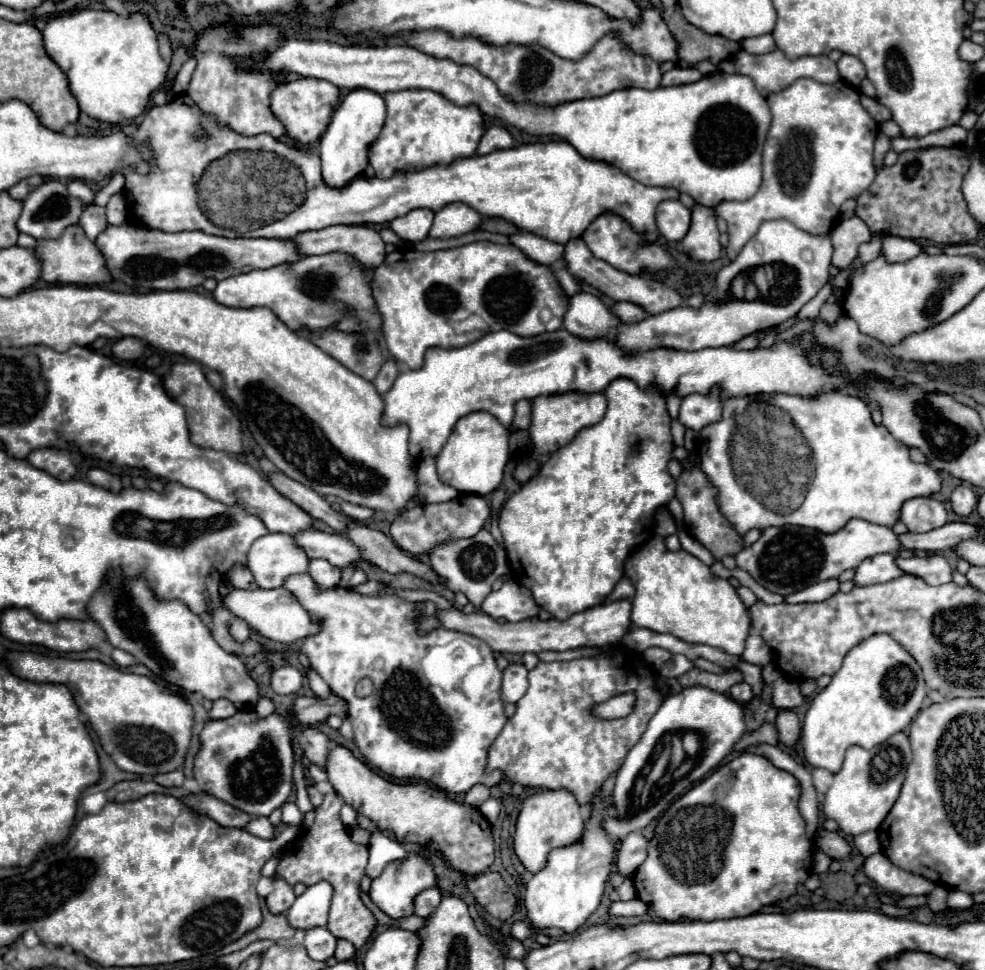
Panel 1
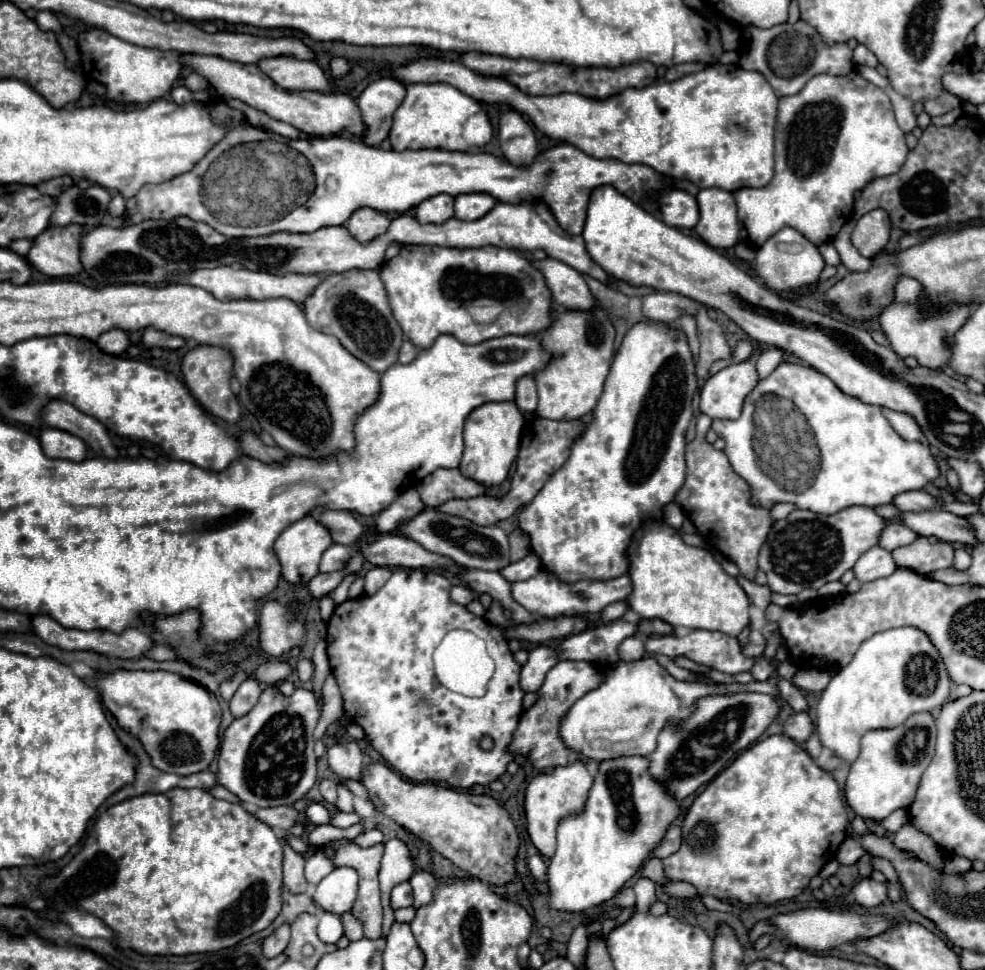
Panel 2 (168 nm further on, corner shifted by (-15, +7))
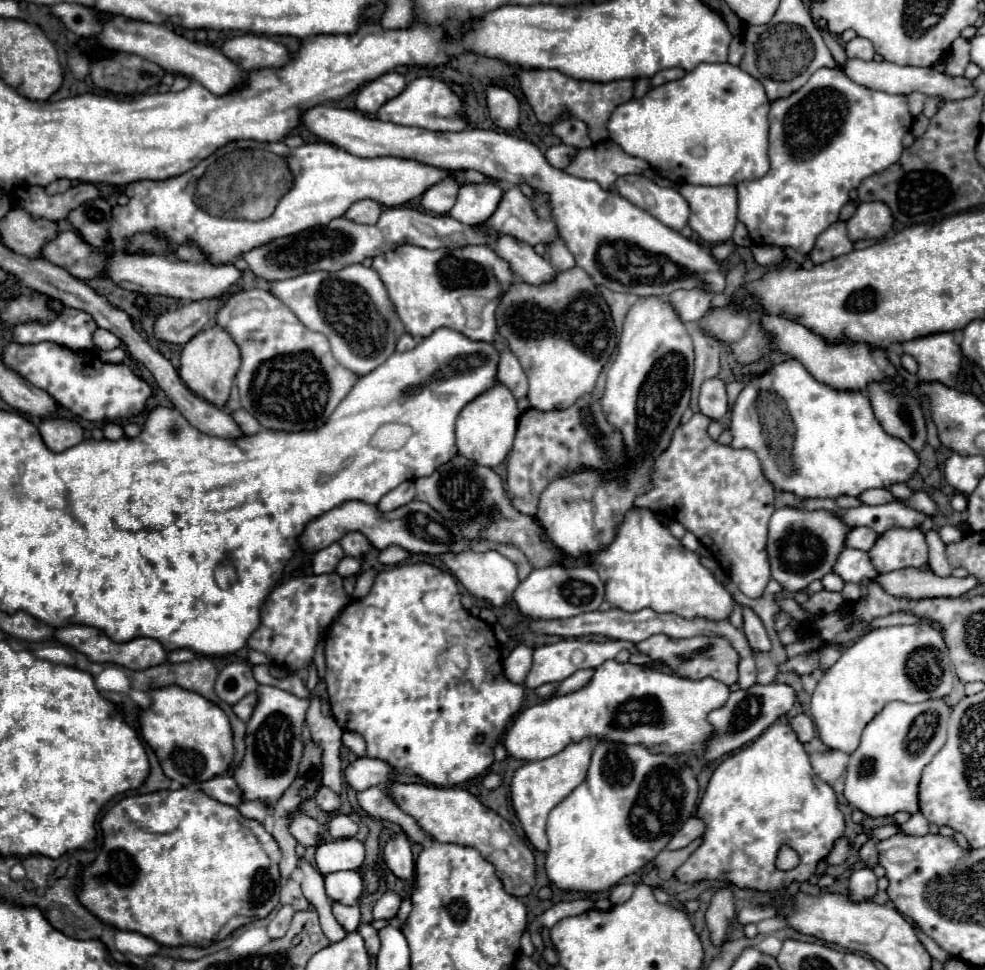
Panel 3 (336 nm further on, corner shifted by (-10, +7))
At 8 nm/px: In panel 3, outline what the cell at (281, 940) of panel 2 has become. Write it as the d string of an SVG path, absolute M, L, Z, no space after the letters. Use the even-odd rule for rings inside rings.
M290 905L280 907L280 911L276 913L276 917L274 917L274 919L270 921L270 925L266 927L268 937L270 937L270 939L280 939L280 937L284 937L286 931L288 931L288 925L290 925L290 921L292 921L292 915L294 915L294 909L290 909Z

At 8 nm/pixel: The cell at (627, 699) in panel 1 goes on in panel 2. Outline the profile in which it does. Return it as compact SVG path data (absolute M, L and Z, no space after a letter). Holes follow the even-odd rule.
M643 657L639 661L617 661L607 673L603 683L585 693L575 701L563 715L559 725L559 737L563 745L577 751L589 759L603 761L627 755L651 755L657 745L659 731L667 725L679 725L691 715L695 701L707 695L731 695L739 692L759 692L779 697L775 683L752 681L741 683L699 683L699 681L679 681L667 673L653 657Z

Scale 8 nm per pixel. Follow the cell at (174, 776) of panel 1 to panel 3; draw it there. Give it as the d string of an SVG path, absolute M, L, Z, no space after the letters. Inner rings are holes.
M230 775L212 777L212 779L204 781L204 783L200 785L200 789L202 789L206 795L210 795L210 797L218 799L220 803L226 803L226 805L238 805L238 803L242 801L240 789L238 789L236 781L234 781Z

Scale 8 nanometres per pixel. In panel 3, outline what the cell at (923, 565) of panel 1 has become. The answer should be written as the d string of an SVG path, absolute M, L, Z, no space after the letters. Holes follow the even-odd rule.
M888 529L868 551L878 573L928 565L928 543L920 529Z

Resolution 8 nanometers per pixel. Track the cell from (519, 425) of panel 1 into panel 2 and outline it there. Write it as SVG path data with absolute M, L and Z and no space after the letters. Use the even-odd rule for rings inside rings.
M525 375L517 381L515 403L523 413L533 413L537 409L537 389L531 375Z

